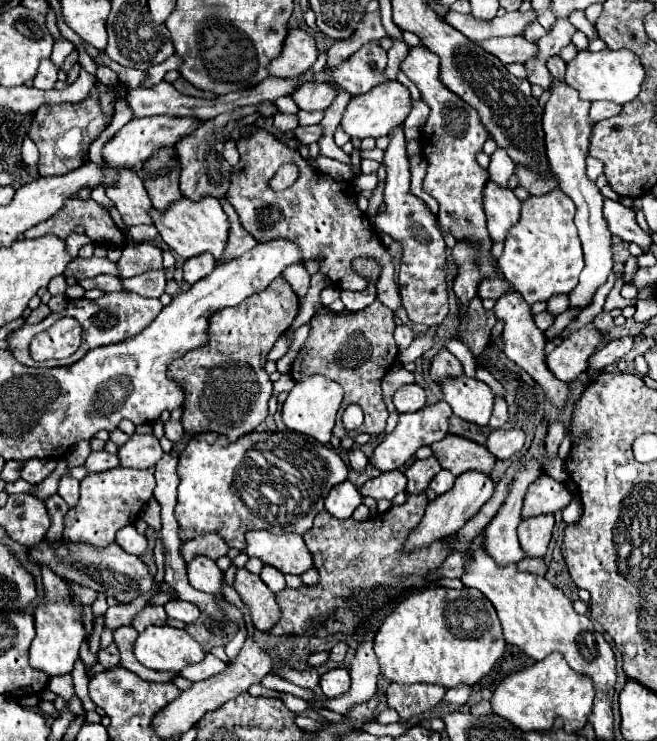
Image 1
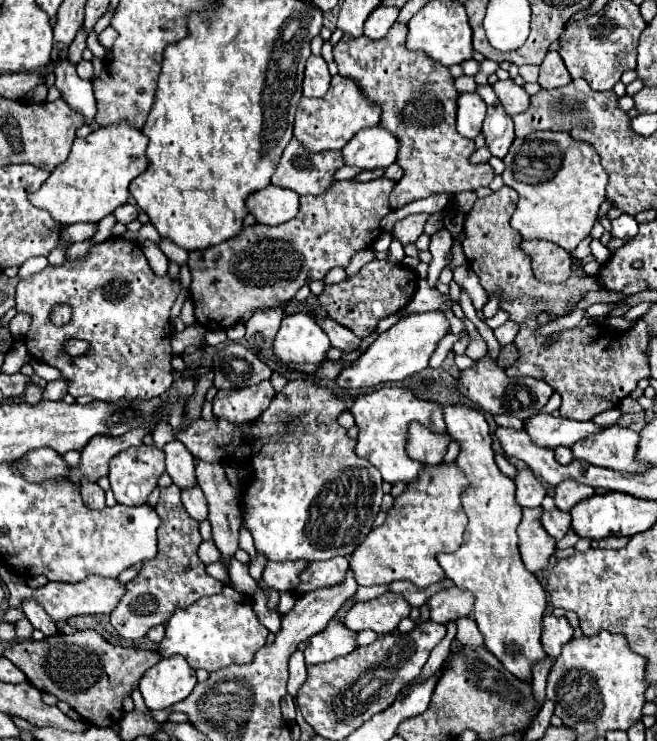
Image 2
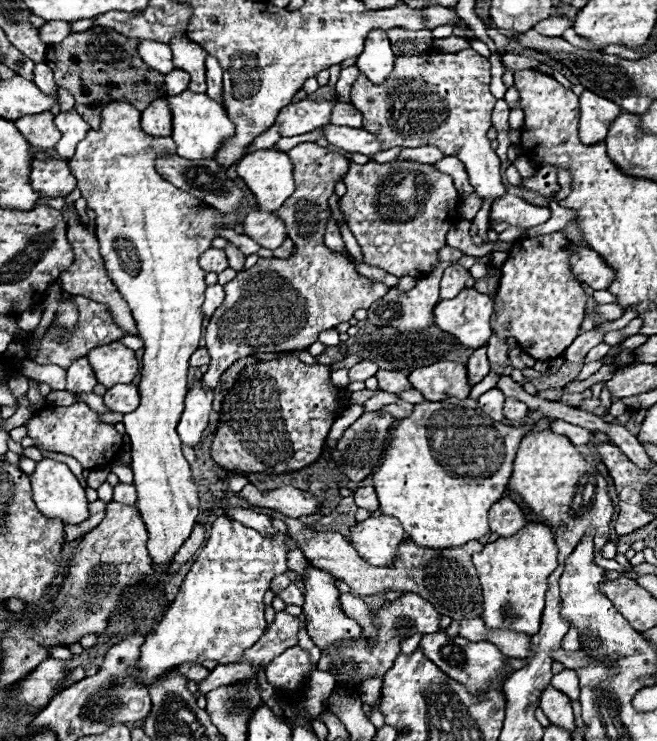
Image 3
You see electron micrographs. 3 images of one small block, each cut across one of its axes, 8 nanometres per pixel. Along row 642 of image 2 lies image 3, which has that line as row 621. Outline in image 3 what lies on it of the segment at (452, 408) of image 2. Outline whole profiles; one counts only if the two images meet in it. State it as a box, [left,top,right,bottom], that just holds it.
[472,522,558,636]

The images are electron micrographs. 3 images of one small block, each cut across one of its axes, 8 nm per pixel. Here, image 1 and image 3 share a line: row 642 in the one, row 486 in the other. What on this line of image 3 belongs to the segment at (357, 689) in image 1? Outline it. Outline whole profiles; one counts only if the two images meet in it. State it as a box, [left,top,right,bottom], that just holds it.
[354,486,378,510]

